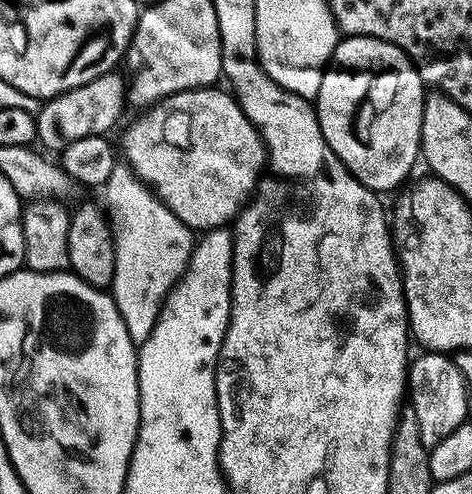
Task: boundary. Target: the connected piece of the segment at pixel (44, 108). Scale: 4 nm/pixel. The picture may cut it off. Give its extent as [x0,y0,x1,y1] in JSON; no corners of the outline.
[36,71,128,151]

